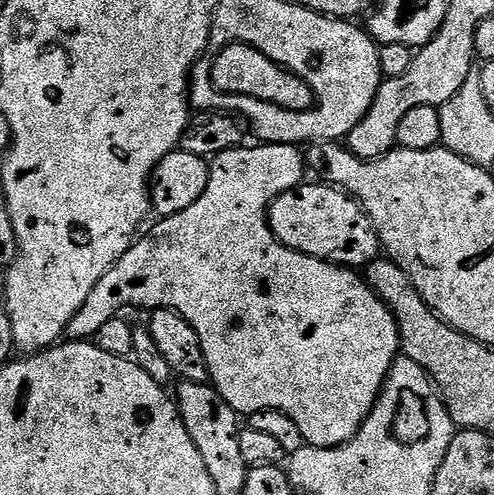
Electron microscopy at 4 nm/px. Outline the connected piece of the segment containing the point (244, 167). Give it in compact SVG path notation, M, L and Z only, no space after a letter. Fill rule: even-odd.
M268 144L257 147L243 146L224 150L224 154L213 157L209 161L210 177L204 194L200 194L200 198L196 198L196 202L188 206L188 210L180 210L180 214L161 217L157 221L159 224L151 230L150 236L143 235L135 239L133 246L118 259L116 266L112 266L112 270L108 270L108 274L104 274L104 278L100 278L100 282L92 286L92 294L88 294L88 302L84 302L76 318L72 318L72 322L66 328L66 336L74 342L89 341L96 334L96 330L104 326L104 322L108 322L123 311L122 307L146 308L145 310L173 308L190 323L192 330L196 330L210 371L210 380L224 398L224 402L228 402L228 406L232 406L239 414L249 414L269 408L280 410L288 414L288 418L292 418L296 426L300 426L300 434L304 434L309 447L335 448L347 444L357 435L373 410L382 387L386 385L386 376L400 356L402 339L398 333L398 323L392 310L371 290L369 284L355 269L344 268L340 264L330 264L326 260L318 260L315 256L306 256L302 252L286 248L274 237L270 229L270 203L281 192L297 188L303 183L304 156L293 144Z

